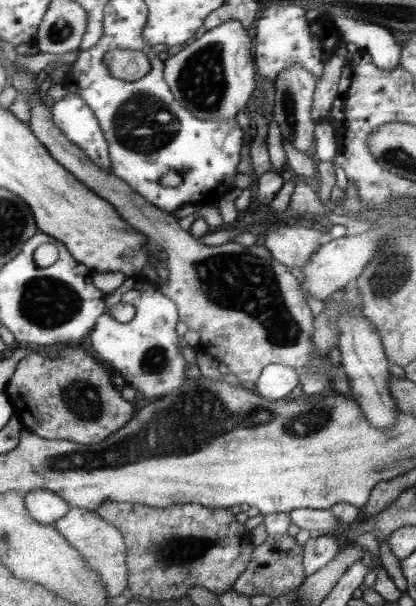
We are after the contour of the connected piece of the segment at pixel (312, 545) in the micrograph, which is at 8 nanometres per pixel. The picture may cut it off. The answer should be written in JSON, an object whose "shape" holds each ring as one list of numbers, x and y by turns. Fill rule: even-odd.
{"shape":[[321,535,315,539,310,538,302,549,303,577,315,573,329,561,335,558,339,552,339,545,334,537]]}

